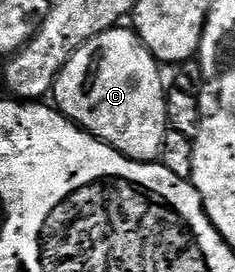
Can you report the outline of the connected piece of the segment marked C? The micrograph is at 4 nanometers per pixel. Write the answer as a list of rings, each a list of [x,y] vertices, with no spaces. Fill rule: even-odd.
[[[114,28],[87,40],[59,72],[51,98],[54,98],[56,109],[88,134],[94,134],[100,142],[114,146],[120,154],[136,162],[156,162],[161,157],[165,131],[170,129],[165,103],[167,85],[161,79],[162,67],[140,36],[132,29],[121,29],[125,28]]]

